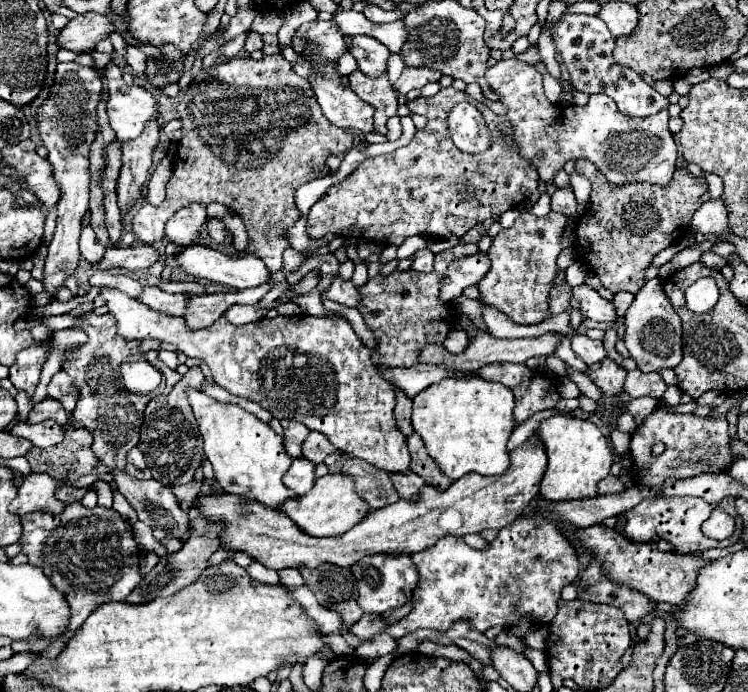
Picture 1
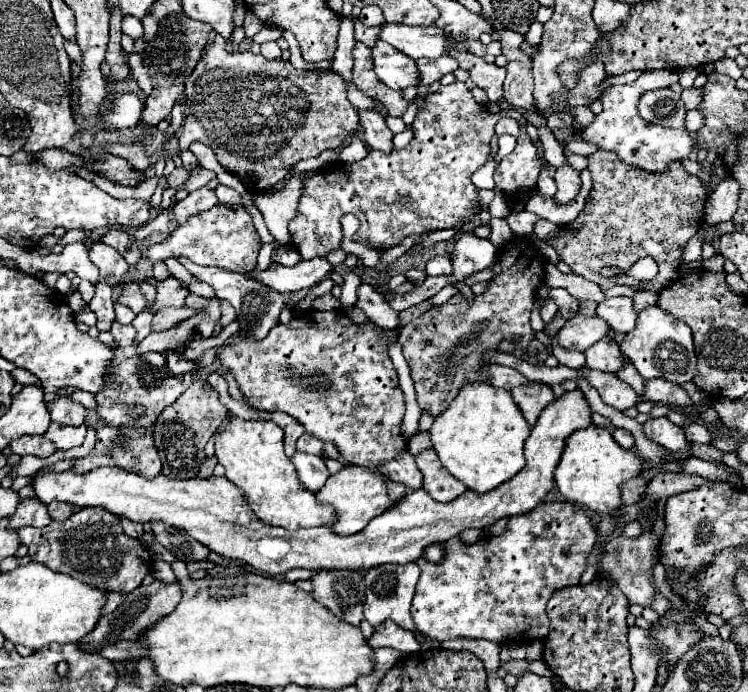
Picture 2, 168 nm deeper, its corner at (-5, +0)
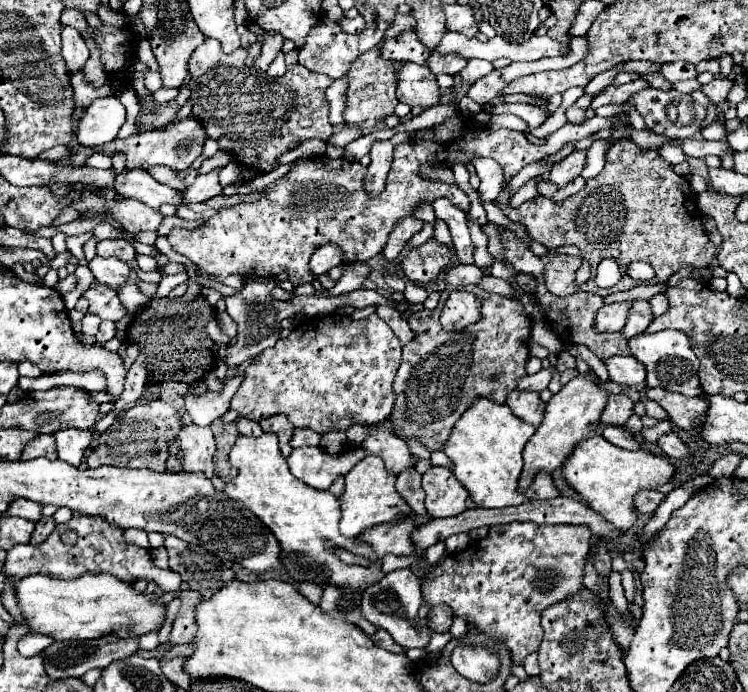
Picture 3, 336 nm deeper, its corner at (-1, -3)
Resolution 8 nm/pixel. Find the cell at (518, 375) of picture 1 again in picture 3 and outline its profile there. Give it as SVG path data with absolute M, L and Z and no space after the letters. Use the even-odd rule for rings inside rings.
M514 390L508 398L508 406L510 410L522 418L528 424L540 426L542 418L544 418L544 408L546 404L540 400L540 396L536 392L528 392L528 390Z

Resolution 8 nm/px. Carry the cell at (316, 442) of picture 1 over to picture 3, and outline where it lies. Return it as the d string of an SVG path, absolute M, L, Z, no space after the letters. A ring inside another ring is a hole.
M296 428L294 436L290 440L292 448L300 448L300 446L318 446L320 444L320 434L310 430L310 428Z

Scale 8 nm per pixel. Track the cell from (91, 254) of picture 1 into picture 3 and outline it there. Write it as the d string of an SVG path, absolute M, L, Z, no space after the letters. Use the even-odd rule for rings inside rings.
M94 258L88 268L92 270L94 278L100 282L100 284L106 284L106 286L112 286L112 288L118 288L122 286L128 276L130 276L130 270L124 262L120 262L118 258Z

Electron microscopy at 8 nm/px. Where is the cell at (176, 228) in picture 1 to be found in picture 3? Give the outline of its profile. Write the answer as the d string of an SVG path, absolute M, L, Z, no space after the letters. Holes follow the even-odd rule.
M220 168L212 170L208 174L198 174L194 184L186 190L186 202L204 202L204 200L210 200L210 198L222 194L224 186L220 184L218 172L220 172Z

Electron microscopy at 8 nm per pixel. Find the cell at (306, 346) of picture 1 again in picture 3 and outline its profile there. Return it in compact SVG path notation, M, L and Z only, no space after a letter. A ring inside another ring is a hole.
M330 314L326 320L324 316L316 316L308 320L308 326L292 330L286 340L278 340L274 348L264 350L254 364L246 368L246 378L232 398L232 410L254 422L274 414L286 414L292 426L306 426L318 434L348 430L352 424L378 424L384 422L394 408L392 382L400 366L400 356L398 338L394 338L394 332L378 314L370 314L364 320L352 320L346 314Z

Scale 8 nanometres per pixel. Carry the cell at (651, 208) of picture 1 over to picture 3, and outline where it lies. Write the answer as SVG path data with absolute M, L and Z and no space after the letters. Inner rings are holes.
M616 140L606 152L604 170L596 178L586 180L586 186L562 204L548 204L548 198L538 194L518 208L498 200L496 206L506 218L522 222L528 234L546 248L576 246L590 262L594 274L598 262L604 258L616 260L622 268L622 278L612 288L606 288L610 290L606 294L644 284L628 278L624 272L634 260L650 262L656 276L648 282L658 284L666 282L682 266L710 266L716 254L716 246L704 232L702 214L696 208L696 194L690 190L690 182L678 176L656 150L640 150L632 140Z

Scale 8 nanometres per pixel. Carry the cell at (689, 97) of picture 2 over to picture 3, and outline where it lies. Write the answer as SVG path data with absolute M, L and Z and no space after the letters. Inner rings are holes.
M714 78L710 84L702 86L702 92L714 102L714 104L720 104L720 102L726 102L726 94L728 90L732 88L732 80L728 78Z

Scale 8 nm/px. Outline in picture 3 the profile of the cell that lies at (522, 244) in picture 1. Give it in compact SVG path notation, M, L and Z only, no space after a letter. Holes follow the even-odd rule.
M469 285L469 293L482 298L482 320L462 332L444 332L440 326L440 312L452 290L454 286L446 286L434 310L414 312L408 318L416 338L402 350L402 364L394 378L396 400L392 414L388 416L398 438L406 442L418 440L430 452L444 450L454 424L476 398L504 404L508 394L516 390L518 380L526 376L528 362L532 322L520 302L500 294L488 294L477 285Z

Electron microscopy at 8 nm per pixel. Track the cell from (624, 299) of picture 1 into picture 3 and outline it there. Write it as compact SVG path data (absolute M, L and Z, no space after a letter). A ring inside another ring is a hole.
M666 294L652 296L650 298L650 304L652 304L652 310L654 310L656 316L660 316L660 314L664 314L668 310L668 298L666 298Z

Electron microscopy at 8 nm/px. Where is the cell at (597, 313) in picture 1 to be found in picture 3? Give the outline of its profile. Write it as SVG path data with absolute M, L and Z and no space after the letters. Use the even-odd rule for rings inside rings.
M640 300L640 302L634 304L634 310L630 310L630 318L628 318L628 322L626 322L622 334L624 334L626 338L632 338L632 336L644 332L644 330L652 324L652 320L654 320L654 314L652 314L650 304Z

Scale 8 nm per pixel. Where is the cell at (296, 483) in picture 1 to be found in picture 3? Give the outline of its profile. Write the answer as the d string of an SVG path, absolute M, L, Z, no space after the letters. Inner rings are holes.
M320 446L294 448L288 456L290 472L312 488L328 490L338 476L346 476L366 456L362 446L348 446L338 456L330 456Z

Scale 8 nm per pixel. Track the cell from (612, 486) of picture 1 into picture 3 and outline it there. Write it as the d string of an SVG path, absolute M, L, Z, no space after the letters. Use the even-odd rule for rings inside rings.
M642 490L642 492L636 494L634 504L636 504L636 510L638 510L640 514L652 516L664 498L666 498L666 496L660 494L658 490Z

